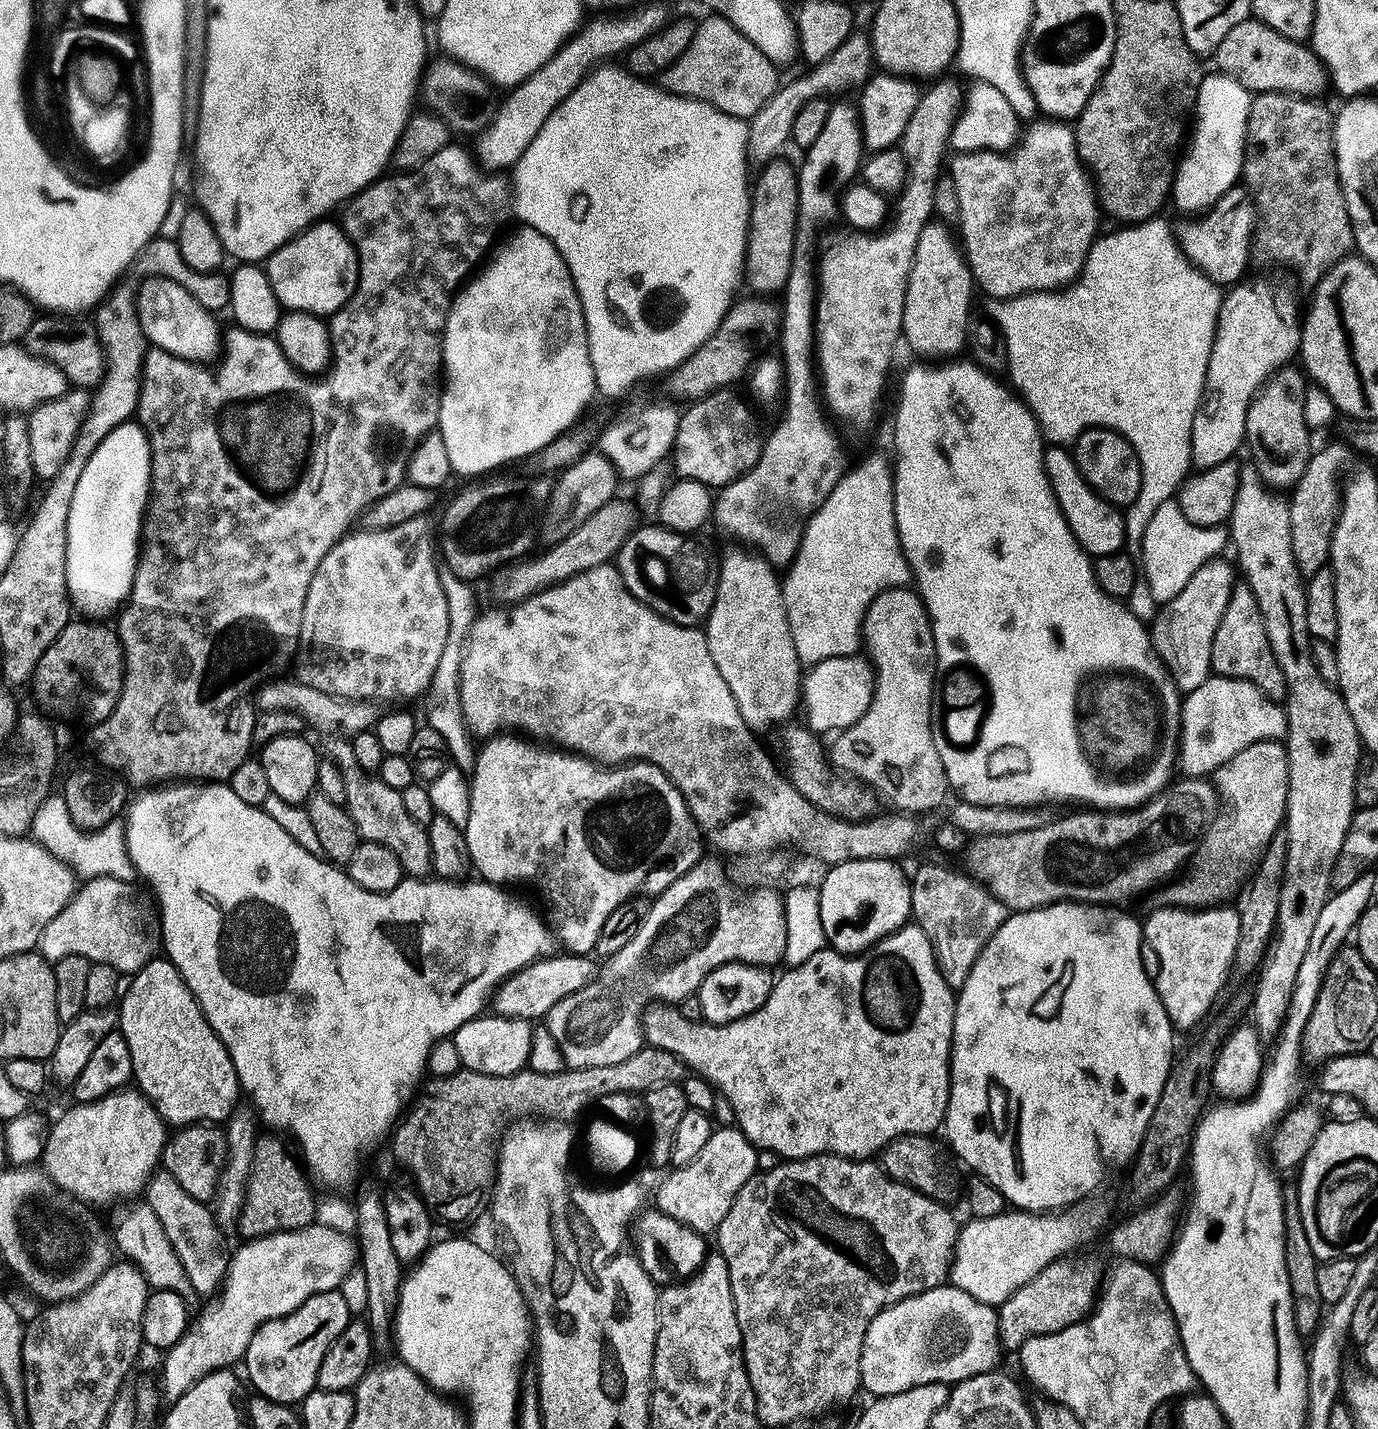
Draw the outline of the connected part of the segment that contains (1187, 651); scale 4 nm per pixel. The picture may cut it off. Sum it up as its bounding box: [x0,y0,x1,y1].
[1151,558,1238,694]

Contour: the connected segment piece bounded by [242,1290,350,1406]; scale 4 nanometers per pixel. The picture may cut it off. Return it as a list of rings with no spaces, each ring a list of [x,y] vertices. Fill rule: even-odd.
[[[337,1290],[314,1294],[306,1298],[306,1302],[302,1302],[302,1306],[298,1306],[298,1310],[294,1310],[290,1316],[281,1316],[279,1320],[263,1324],[257,1330],[244,1355],[242,1368],[248,1371],[248,1380],[259,1395],[274,1403],[296,1406],[316,1388],[320,1356],[304,1352],[300,1345],[300,1328],[320,1328],[325,1341],[335,1340],[342,1330],[346,1330],[350,1319],[348,1300],[342,1293]]]

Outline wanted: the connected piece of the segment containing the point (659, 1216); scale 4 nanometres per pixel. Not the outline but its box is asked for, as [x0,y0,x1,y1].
[634,1206,710,1286]

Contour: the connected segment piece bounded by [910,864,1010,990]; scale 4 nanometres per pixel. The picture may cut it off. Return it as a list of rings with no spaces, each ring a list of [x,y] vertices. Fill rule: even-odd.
[[[924,864],[910,876],[912,885],[911,919],[924,931],[926,938],[930,938],[936,961],[940,963],[942,978],[946,978],[946,982],[953,990],[958,990],[964,985],[978,954],[982,954],[982,950],[988,945],[990,938],[1004,925],[1010,915],[1006,905],[991,890],[985,888],[975,876],[957,868],[951,868],[948,864]]]

